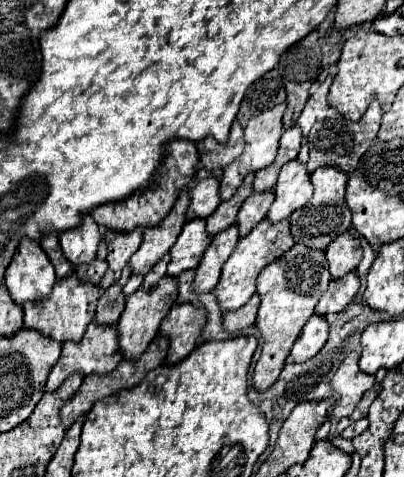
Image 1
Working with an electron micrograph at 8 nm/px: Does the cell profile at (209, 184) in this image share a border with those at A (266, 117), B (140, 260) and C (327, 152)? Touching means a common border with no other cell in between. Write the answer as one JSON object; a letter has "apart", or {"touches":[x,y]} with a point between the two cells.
{"A":{"touches":[219,191]},"B":{"touches":[188,205]},"C":"apart"}

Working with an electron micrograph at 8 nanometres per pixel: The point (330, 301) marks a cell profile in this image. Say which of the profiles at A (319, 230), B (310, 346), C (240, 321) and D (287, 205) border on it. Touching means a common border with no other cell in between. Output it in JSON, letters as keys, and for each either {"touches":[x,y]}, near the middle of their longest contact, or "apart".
{"A":"apart","B":{"touches":[321,314]},"C":"apart","D":"apart"}

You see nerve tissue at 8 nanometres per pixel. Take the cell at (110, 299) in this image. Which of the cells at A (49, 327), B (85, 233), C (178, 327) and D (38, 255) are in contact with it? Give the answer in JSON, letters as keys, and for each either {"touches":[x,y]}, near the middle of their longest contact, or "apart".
{"A":{"touches":[96,305]},"B":"apart","C":"apart","D":"apart"}

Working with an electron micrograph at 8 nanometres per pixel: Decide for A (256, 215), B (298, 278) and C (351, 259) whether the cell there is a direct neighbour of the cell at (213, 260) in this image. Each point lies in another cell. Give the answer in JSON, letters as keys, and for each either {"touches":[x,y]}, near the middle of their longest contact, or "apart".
{"A":{"touches":[238,229]},"B":"apart","C":"apart"}

